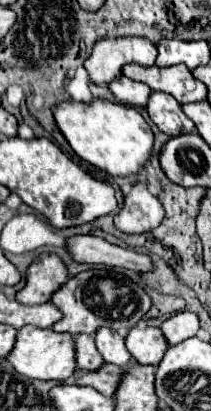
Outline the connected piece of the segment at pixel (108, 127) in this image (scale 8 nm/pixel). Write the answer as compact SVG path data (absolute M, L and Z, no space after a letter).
M93 100L89 104L63 102L55 106L55 122L71 148L85 162L111 176L131 176L141 172L153 154L153 130L145 118L131 106L123 106L107 100Z

